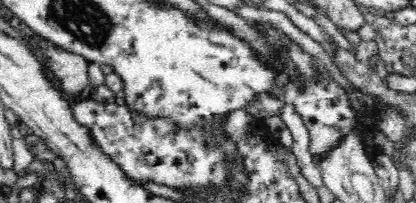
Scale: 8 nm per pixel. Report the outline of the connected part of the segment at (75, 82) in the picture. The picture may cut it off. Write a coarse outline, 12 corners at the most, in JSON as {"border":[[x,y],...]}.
{"border":[[57,46],[38,47],[63,92],[79,95],[89,62]]}

